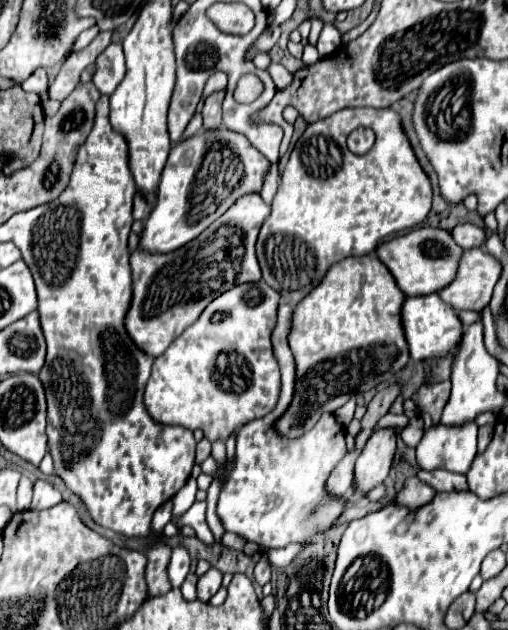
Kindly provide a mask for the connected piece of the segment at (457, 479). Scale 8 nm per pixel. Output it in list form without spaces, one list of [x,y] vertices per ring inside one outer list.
[[[439,468],[439,470],[431,470],[431,472],[419,470],[417,476],[419,476],[419,480],[431,484],[437,492],[443,492],[443,490],[445,492],[451,492],[455,488],[467,490],[467,482],[465,482],[465,476],[463,474],[453,474],[453,472],[447,472],[447,470],[441,470]]]

